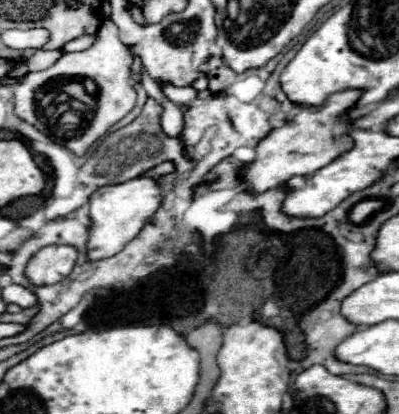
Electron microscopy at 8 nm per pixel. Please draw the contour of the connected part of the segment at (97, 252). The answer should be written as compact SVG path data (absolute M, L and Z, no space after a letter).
M165 161L155 165L153 169L149 169L147 173L143 173L137 179L119 183L119 185L107 185L97 189L91 195L91 229L89 229L89 243L87 243L87 255L89 259L97 261L97 259L105 259L111 257L115 253L119 253L131 239L135 239L139 235L139 231L145 227L147 219L159 209L161 205L161 185L159 185L159 177L169 175L175 171L175 163Z

